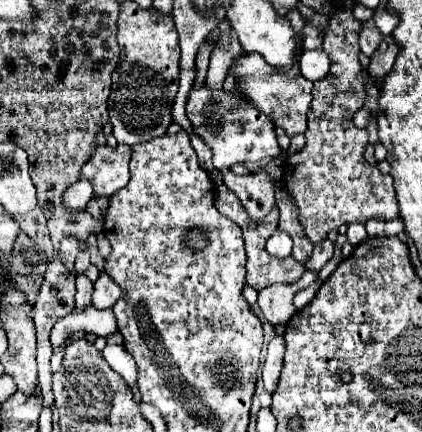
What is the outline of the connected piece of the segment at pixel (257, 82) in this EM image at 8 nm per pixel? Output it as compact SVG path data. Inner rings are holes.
M252 52L246 56L240 54L238 58L234 58L230 72L236 76L236 88L238 88L238 94L242 96L242 100L252 104L256 110L264 112L290 138L306 132L306 112L312 102L312 94L310 94L312 82L300 74L298 62L292 64L290 68L282 70L282 68L266 64L266 60L262 60L262 56Z

